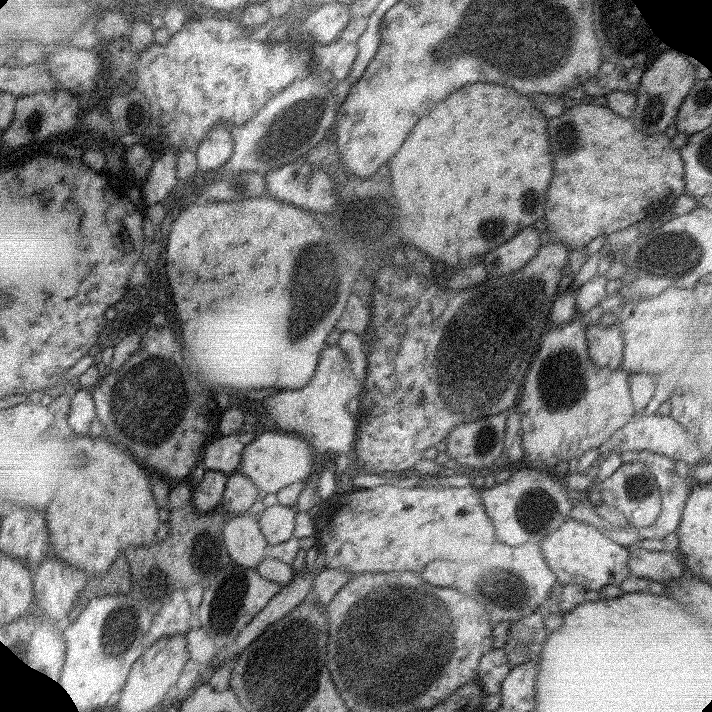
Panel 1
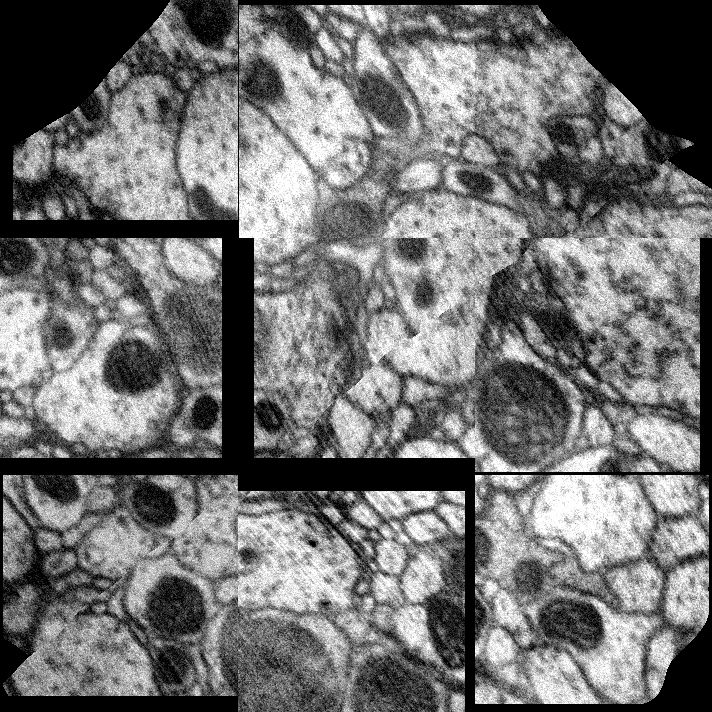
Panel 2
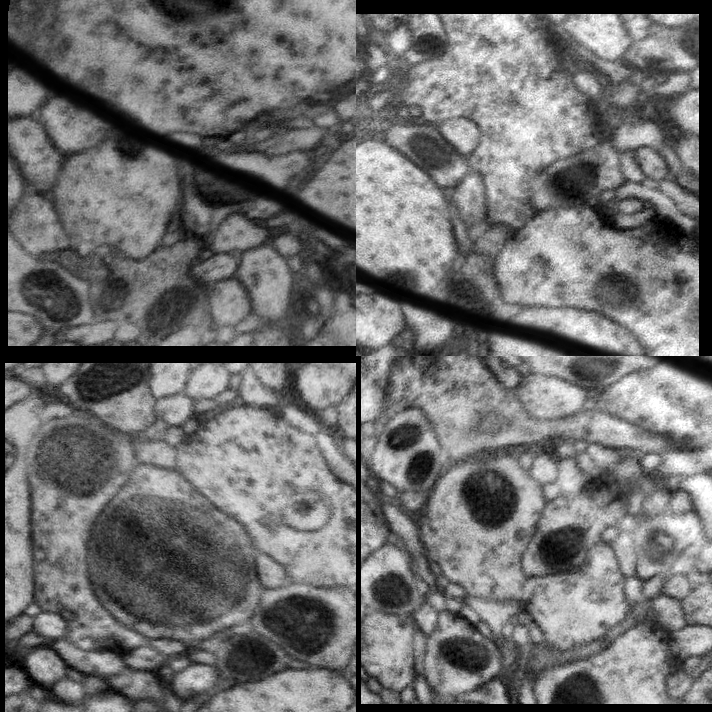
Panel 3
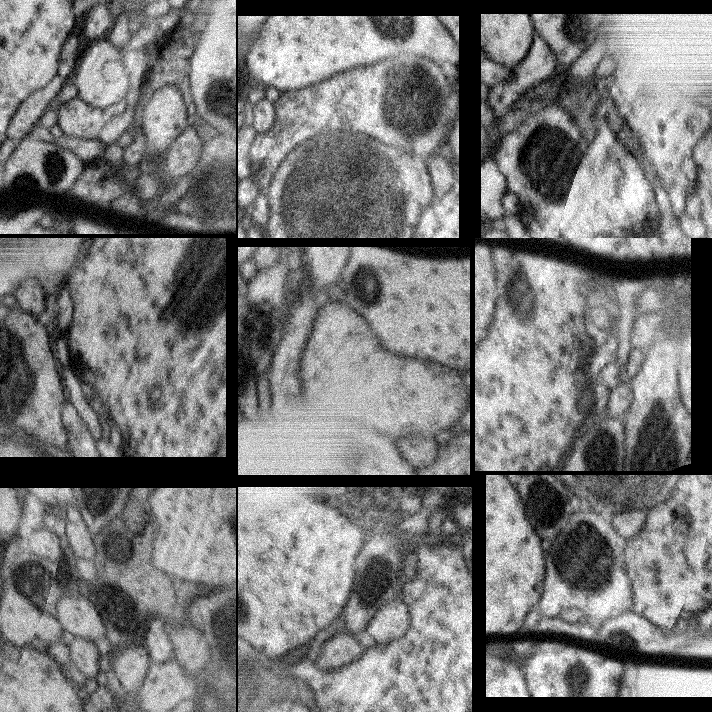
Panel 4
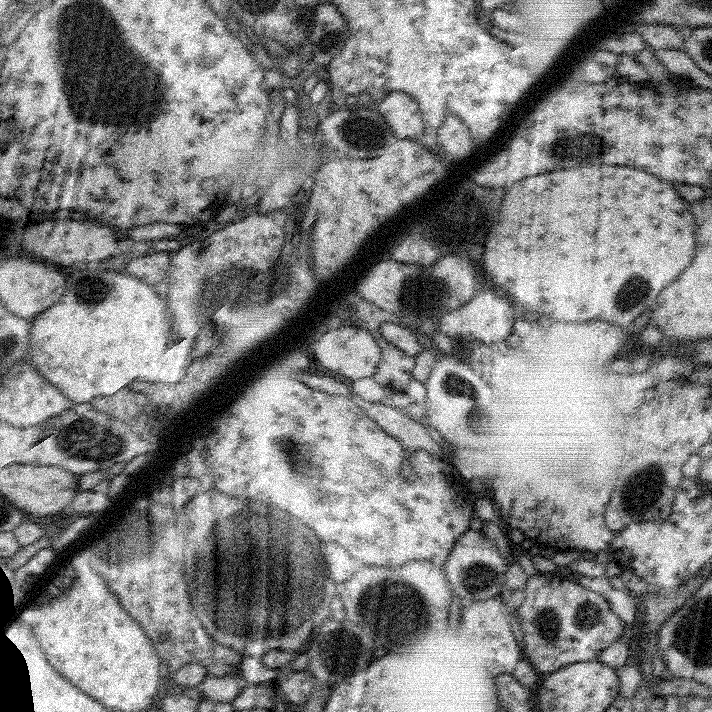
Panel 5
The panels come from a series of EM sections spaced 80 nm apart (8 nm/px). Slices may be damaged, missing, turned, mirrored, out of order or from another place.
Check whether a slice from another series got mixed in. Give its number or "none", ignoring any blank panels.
none

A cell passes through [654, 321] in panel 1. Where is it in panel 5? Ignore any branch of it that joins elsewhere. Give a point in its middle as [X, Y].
[665, 553]

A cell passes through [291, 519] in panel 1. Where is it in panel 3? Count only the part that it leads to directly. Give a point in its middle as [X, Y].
[208, 381]

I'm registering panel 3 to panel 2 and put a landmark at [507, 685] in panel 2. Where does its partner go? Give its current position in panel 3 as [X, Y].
[28, 384]

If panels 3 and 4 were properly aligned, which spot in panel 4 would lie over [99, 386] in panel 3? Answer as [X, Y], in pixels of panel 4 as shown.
[36, 591]

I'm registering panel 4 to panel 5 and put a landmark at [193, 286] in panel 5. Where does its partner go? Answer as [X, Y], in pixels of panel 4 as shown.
[5, 329]

